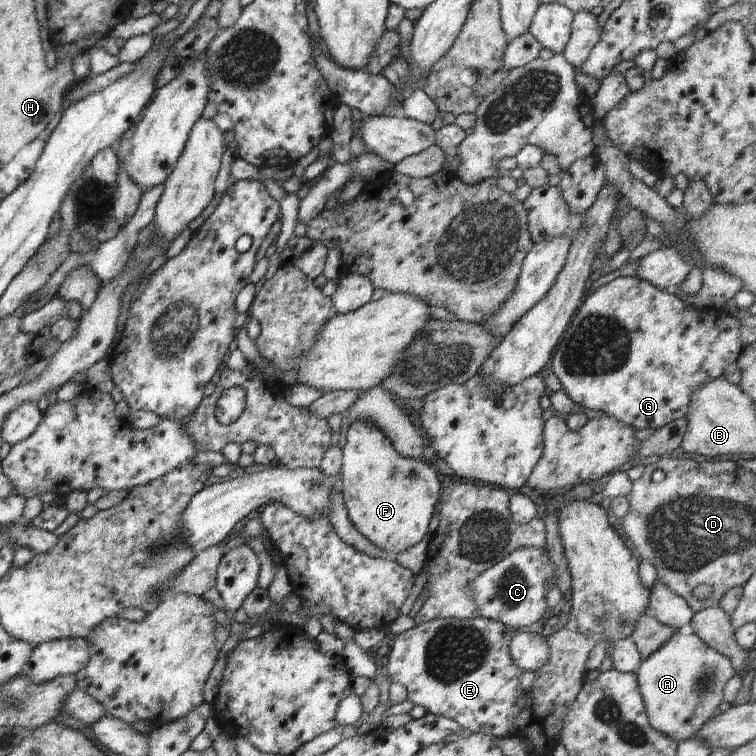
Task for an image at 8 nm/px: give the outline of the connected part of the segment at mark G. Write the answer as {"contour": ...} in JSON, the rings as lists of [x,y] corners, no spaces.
{"contour":[[[618,277],[610,283],[602,286],[584,300],[581,308],[576,311],[574,318],[566,327],[560,342],[555,346],[552,355],[551,372],[554,373],[562,389],[576,404],[590,408],[590,410],[600,410],[600,412],[613,416],[616,420],[635,429],[654,428],[657,430],[666,426],[669,422],[681,419],[685,416],[688,403],[691,399],[692,391],[701,384],[712,379],[724,376],[724,371],[732,362],[736,362],[740,351],[743,349],[743,342],[739,335],[739,320],[730,315],[726,308],[722,309],[697,309],[695,306],[688,306],[676,295],[664,292],[653,284],[640,280],[636,277]]]}

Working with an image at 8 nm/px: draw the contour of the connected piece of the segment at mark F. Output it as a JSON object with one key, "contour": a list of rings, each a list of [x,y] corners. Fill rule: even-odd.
{"contour":[[[354,419],[346,433],[343,461],[338,478],[342,479],[342,496],[348,516],[356,530],[372,544],[397,555],[417,545],[426,534],[432,531],[431,524],[434,506],[442,494],[439,467],[428,465],[425,460],[409,459],[400,456],[392,446],[390,439],[372,421]]]}

